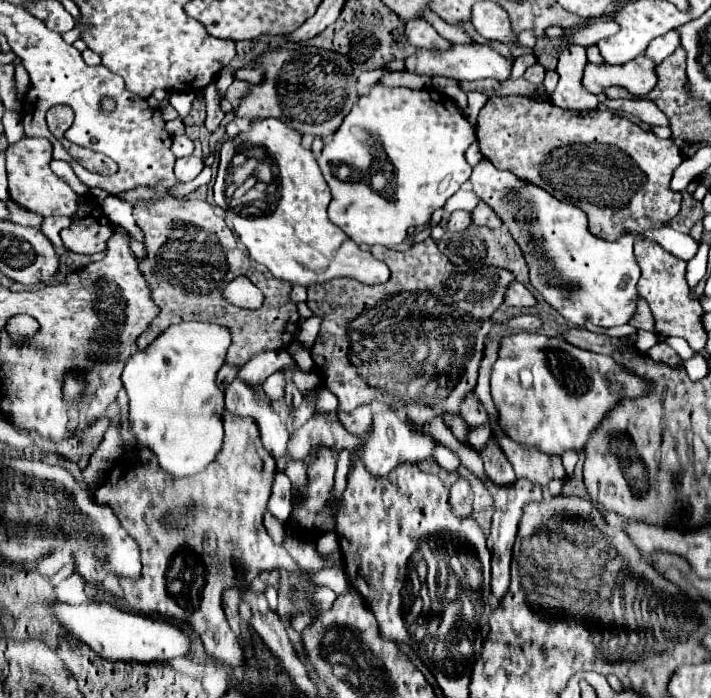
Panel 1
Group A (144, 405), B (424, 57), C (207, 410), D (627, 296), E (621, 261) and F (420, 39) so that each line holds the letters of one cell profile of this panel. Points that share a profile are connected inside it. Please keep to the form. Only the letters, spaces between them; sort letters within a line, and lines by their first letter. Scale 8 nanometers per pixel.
A C
B
D E
F

